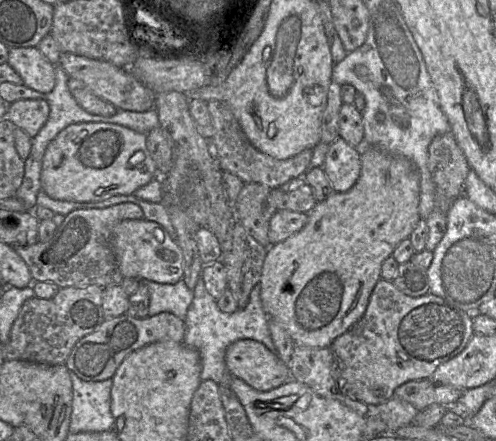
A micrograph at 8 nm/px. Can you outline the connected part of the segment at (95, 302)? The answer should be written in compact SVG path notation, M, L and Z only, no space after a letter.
M97 285L60 288L49 299L27 299L15 319L8 343L3 345L4 360L24 360L39 364L64 364L74 345L95 331L104 321L103 288Z

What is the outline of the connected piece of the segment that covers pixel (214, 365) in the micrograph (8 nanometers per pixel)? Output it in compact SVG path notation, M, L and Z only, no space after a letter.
M202 276L197 280L194 289L194 298L187 310L185 319L184 344L198 351L201 360L201 381L213 380L217 384L223 379L226 364L226 349L233 342L240 339L252 339L264 344L270 351L275 352L271 334L269 331L269 318L263 309L260 298L259 283L252 289L249 301L244 308L233 313L224 313L218 306L216 299L212 297L203 282Z

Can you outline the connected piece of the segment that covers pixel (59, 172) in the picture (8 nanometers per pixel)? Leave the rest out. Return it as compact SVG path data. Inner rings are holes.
M76 123L63 129L49 143L42 160L41 189L52 199L98 202L134 192L158 176L156 164L146 146L146 134L111 123Z

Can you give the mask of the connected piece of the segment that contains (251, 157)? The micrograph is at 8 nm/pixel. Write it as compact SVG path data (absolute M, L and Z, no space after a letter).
M211 100L207 104L214 127L213 137L207 140L214 150L222 171L228 171L236 175L245 184L259 183L273 189L289 182L291 179L303 177L309 170L313 149L303 150L288 159L275 159L257 150L250 143L232 111L224 102Z

